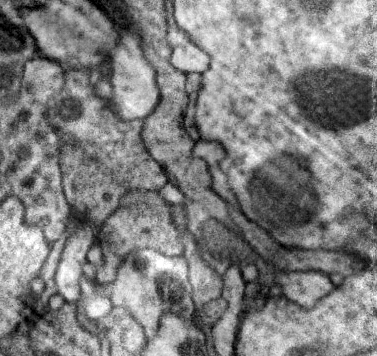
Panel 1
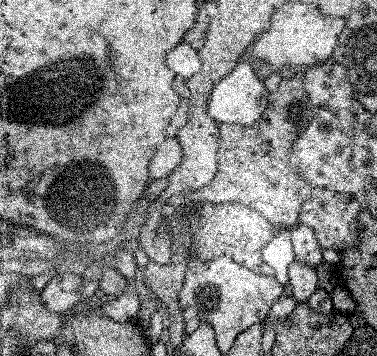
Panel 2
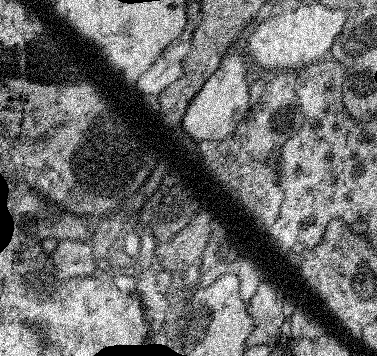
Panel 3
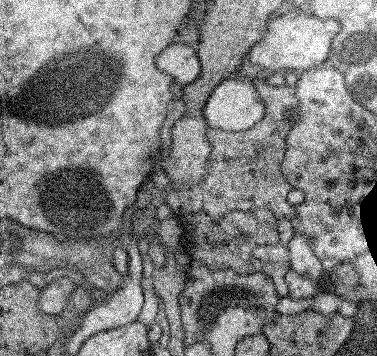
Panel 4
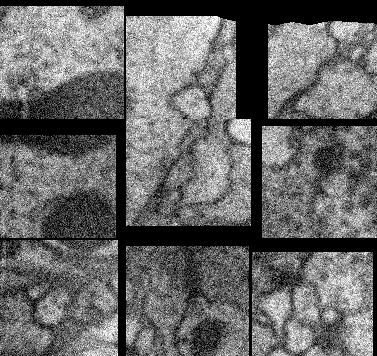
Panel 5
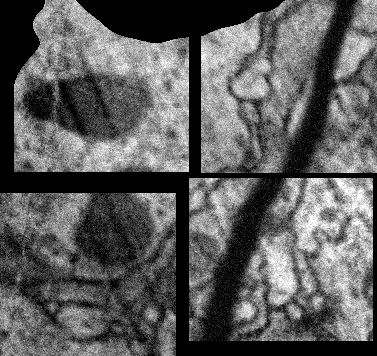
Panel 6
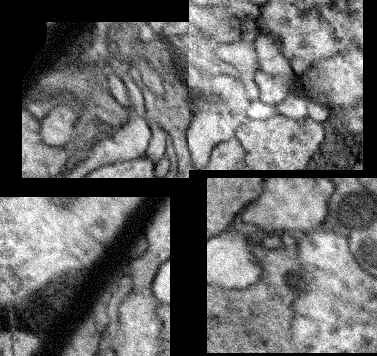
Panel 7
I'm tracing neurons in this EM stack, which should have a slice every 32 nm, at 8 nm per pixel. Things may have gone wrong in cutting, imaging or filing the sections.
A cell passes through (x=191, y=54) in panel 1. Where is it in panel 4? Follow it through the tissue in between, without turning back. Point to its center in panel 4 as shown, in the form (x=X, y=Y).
(x=181, y=62)

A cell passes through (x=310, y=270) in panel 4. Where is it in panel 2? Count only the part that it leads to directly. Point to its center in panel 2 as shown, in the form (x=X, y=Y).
(x=304, y=243)

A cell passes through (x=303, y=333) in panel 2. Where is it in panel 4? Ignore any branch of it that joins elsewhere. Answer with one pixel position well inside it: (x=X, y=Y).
(x=299, y=344)

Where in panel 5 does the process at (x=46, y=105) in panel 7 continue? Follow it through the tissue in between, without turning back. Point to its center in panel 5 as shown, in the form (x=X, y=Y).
(x=37, y=292)

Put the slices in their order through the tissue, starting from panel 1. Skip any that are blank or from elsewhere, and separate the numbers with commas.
1, 6, 3, 2, 5, 7, 4

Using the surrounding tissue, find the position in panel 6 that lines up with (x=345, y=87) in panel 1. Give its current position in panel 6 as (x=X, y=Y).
(x=86, y=94)

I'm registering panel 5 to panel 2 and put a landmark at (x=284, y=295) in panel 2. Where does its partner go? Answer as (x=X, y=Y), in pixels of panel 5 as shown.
(x=279, y=347)

